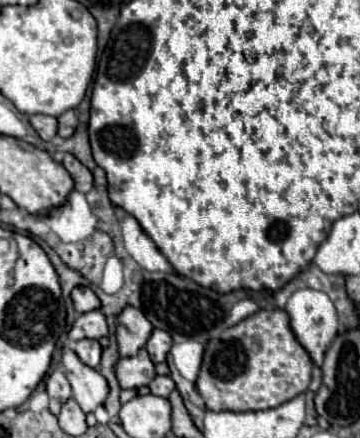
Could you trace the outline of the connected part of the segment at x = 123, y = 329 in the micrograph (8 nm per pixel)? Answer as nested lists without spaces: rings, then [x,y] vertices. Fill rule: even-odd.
[[[126,306],[116,316],[116,342],[122,358],[134,356],[146,344],[150,334],[152,334],[152,324],[138,308]]]

